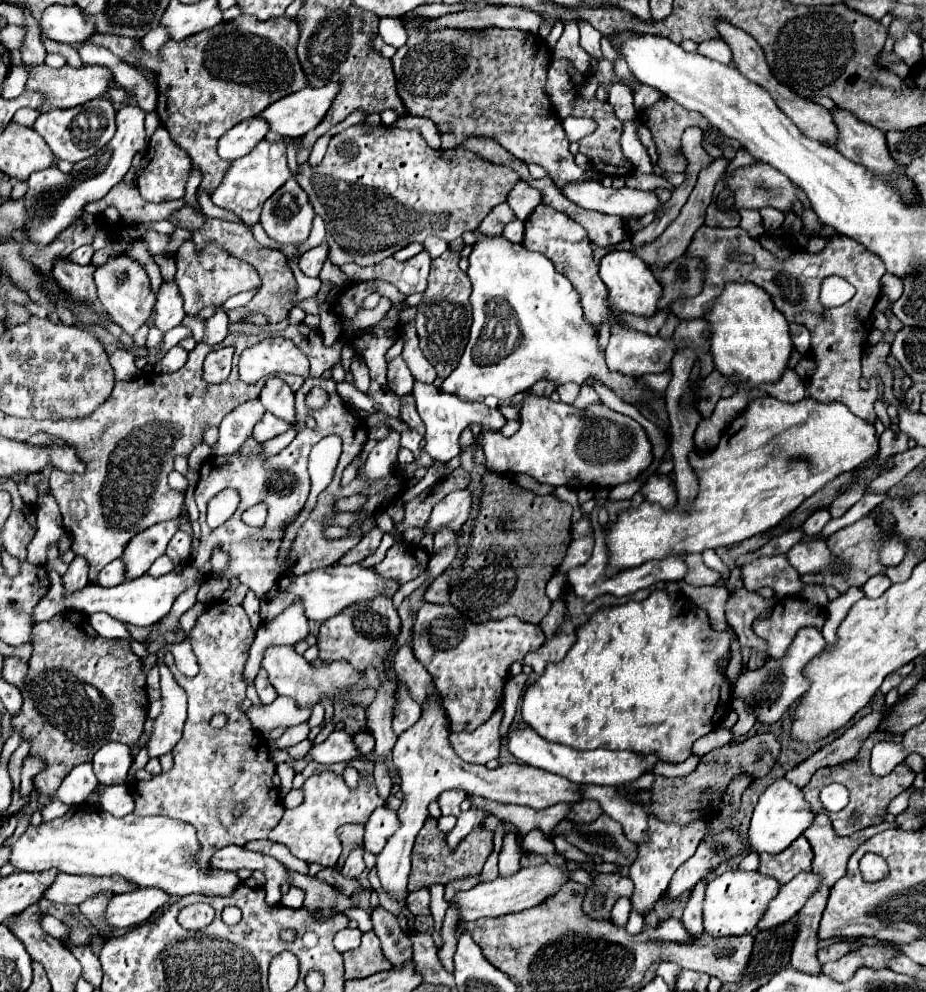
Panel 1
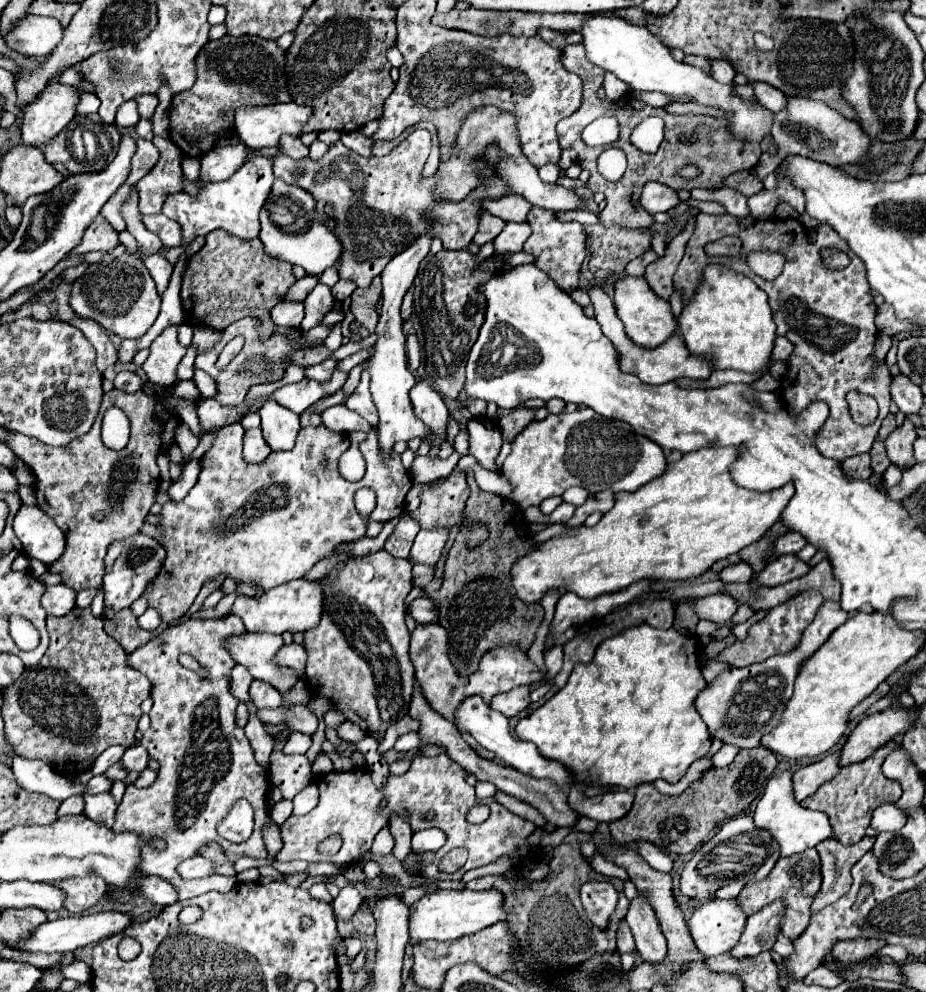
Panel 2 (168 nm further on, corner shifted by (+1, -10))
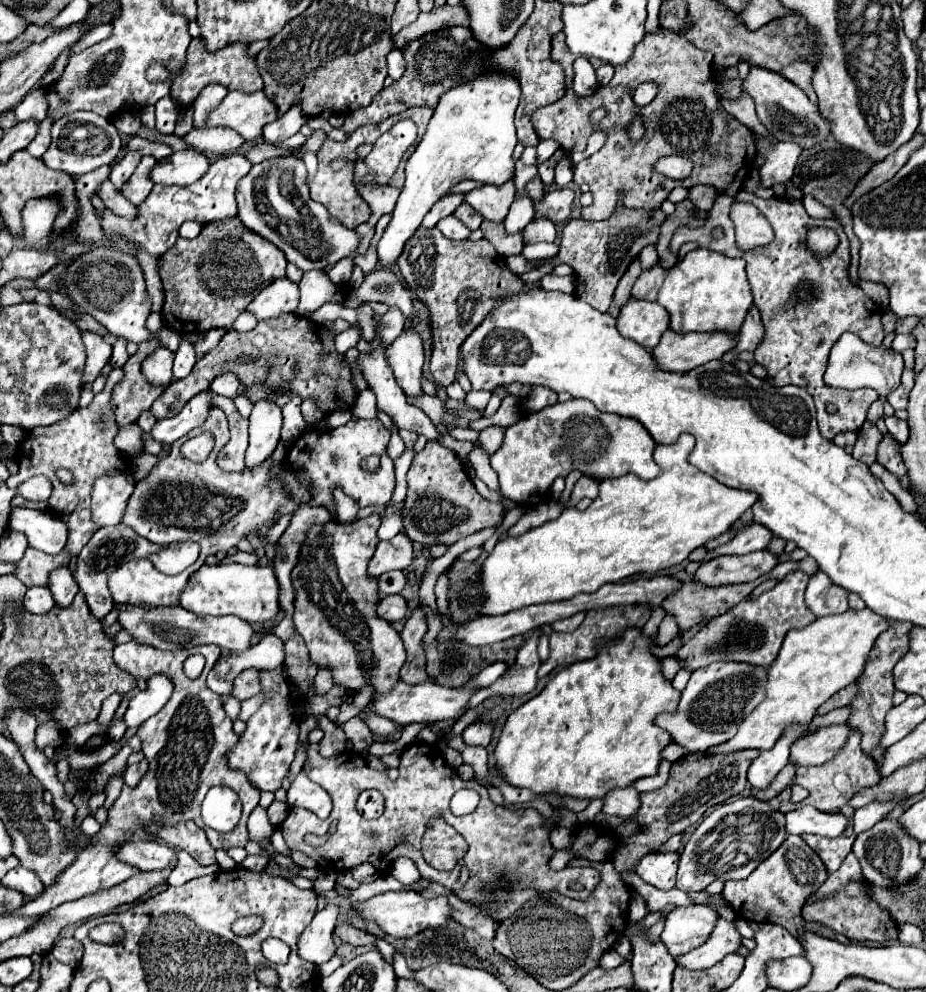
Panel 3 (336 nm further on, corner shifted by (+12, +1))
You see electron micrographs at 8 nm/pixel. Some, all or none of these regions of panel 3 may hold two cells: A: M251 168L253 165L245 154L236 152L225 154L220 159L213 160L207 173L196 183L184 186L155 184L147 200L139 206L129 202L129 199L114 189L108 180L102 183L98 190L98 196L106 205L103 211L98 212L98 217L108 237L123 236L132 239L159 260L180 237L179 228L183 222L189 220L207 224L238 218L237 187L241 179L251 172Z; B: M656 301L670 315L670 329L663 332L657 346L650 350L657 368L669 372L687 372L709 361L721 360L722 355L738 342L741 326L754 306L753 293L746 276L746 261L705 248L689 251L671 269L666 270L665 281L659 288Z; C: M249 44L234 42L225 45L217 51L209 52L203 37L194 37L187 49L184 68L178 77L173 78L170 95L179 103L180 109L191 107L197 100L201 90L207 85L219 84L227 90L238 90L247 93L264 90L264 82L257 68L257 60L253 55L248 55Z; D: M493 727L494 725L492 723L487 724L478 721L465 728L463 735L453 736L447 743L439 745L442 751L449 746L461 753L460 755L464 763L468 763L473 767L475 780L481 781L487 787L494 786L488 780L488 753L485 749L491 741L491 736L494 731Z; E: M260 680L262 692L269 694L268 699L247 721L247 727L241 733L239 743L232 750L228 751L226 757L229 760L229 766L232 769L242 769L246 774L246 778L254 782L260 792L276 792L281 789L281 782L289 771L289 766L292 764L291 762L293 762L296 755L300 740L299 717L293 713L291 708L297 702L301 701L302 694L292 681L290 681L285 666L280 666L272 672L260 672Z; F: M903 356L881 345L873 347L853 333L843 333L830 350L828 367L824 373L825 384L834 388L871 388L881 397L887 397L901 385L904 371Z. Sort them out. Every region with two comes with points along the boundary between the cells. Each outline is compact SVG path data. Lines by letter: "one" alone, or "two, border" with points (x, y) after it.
A: two, border (138, 206), (139, 215), (134, 220), (125, 219), (115, 214), (109, 208), (105, 208)
B: two, border (670, 327), (679, 333), (723, 331), (736, 339)
C: one
D: two, border (461, 734), (461, 738), (467, 744), (484, 747)
E: one
F: one

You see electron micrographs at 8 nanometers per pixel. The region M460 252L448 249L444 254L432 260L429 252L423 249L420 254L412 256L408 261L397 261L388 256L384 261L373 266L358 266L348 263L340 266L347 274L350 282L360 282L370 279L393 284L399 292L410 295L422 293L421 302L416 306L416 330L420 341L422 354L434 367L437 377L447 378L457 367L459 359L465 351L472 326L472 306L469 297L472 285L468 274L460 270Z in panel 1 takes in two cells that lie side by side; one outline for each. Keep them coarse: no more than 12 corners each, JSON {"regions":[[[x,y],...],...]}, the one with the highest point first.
{"regions":[[[423,249],[408,261],[388,256],[373,266],[348,263],[350,282],[376,279],[405,295],[423,294],[431,259]],[[460,252],[431,259],[416,306],[422,354],[447,378],[472,326]]]}

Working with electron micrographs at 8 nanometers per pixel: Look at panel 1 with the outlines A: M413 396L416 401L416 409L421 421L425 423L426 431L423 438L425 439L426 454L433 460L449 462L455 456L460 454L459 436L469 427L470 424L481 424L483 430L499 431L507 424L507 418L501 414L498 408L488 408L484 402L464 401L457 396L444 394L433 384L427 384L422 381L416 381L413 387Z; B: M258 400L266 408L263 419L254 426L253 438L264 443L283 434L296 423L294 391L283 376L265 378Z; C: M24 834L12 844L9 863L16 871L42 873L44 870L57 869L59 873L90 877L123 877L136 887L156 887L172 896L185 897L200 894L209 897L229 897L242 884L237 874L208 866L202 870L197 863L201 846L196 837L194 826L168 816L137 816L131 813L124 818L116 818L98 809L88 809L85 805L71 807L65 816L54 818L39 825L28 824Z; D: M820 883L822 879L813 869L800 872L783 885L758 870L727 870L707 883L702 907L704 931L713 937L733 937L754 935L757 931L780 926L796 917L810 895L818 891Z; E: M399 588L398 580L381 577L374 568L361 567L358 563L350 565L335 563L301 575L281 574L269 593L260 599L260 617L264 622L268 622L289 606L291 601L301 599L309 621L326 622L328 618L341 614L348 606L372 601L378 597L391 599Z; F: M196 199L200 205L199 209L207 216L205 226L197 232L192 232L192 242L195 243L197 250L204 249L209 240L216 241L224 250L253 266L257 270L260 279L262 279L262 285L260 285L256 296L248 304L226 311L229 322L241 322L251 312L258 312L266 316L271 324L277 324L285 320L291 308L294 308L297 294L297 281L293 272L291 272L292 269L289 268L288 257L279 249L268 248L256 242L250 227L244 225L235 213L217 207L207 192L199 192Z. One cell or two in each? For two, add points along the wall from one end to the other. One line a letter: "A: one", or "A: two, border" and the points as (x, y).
A: one
B: two, border (266, 411), (268, 410), (282, 420), (286, 420), (290, 425)
C: one
D: two, border (782, 885), (757, 921), (757, 930)
E: one
F: two, border (207, 218), (209, 216), (219, 217), (243, 224)

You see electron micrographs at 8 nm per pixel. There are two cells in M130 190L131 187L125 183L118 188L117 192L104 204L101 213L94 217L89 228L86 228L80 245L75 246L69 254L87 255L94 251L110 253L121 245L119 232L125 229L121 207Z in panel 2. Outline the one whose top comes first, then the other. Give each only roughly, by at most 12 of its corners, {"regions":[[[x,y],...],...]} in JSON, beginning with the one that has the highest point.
{"regions":[[[131,187],[118,188],[101,215],[117,232],[125,229],[121,207]],[[99,213],[69,254],[110,253],[119,233]]]}

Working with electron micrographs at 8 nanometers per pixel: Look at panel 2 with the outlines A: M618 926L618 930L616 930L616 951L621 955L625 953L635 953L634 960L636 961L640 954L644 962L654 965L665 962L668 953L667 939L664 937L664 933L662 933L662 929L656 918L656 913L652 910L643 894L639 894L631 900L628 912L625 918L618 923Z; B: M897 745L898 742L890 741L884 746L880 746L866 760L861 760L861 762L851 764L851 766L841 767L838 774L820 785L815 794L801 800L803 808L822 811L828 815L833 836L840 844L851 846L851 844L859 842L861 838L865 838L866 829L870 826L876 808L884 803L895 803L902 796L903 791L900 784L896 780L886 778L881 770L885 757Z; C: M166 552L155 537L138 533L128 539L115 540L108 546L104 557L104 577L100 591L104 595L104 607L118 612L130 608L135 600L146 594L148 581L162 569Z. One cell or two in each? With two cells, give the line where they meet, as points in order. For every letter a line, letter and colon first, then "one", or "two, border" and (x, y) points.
A: two, border (625, 918), (635, 941), (635, 950), (638, 954)
B: one
C: one

